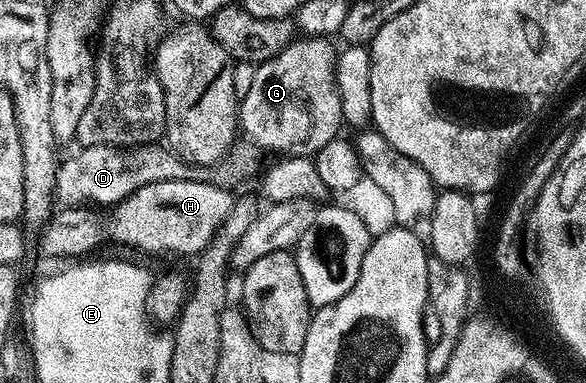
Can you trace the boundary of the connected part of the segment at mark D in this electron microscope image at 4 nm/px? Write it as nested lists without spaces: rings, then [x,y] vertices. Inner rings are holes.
[[[156,144],[136,146],[132,152],[125,152],[118,146],[88,145],[79,153],[60,162],[55,175],[53,190],[56,202],[62,208],[77,209],[88,205],[114,206],[149,183],[165,182],[169,179],[186,176],[186,168],[176,156],[170,155],[166,148]],[[129,153],[133,153],[133,156]],[[169,155],[171,158],[169,158]]]

